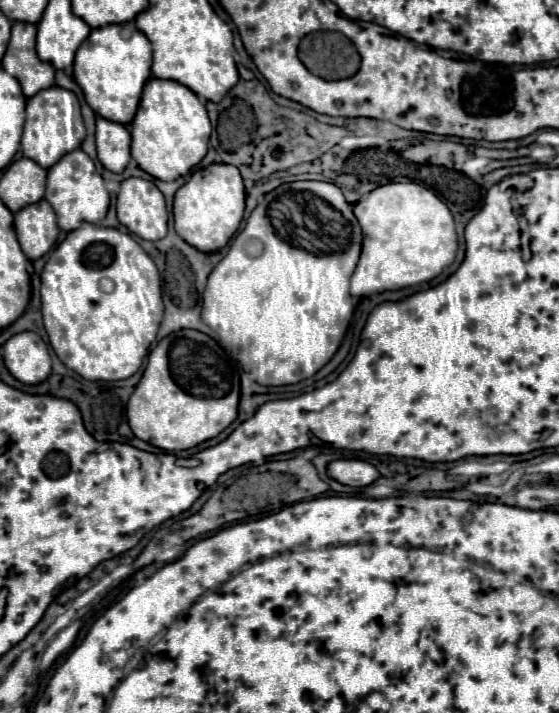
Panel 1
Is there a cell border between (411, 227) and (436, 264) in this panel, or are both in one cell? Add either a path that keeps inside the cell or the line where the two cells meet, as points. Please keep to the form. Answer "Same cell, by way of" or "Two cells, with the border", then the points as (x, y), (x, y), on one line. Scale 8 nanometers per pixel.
Same cell, by way of (414, 251)

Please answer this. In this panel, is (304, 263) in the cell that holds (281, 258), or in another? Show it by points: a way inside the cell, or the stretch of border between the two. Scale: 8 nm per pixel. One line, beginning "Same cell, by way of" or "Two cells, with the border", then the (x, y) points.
Same cell, by way of (292, 256)

